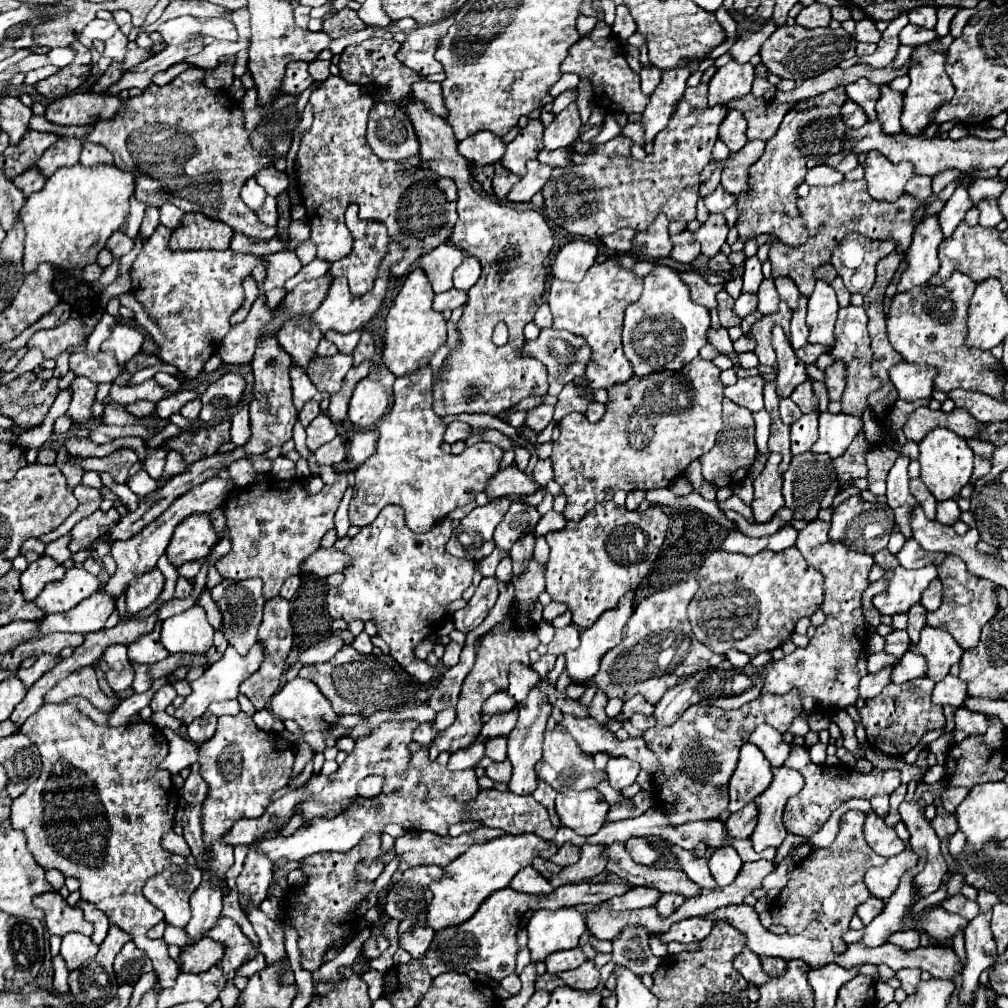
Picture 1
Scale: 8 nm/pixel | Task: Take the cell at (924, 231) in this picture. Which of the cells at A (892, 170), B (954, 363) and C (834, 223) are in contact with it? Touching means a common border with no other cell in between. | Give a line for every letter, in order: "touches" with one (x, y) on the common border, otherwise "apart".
A: apart
B: touches (911, 287)
C: touches (911, 239)

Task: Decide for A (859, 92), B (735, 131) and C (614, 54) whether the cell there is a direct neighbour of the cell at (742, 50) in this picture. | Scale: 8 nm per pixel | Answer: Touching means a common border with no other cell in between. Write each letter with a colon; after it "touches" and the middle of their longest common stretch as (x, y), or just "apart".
A: apart
B: apart
C: apart

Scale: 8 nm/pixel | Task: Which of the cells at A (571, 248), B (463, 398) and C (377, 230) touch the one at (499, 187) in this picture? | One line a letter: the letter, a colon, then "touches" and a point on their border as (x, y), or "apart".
A: apart
B: touches (497, 199)
C: apart

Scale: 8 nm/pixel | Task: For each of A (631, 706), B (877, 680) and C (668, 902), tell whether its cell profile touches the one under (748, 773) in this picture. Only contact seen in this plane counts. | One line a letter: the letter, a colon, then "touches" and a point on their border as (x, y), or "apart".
A: apart
B: apart
C: apart

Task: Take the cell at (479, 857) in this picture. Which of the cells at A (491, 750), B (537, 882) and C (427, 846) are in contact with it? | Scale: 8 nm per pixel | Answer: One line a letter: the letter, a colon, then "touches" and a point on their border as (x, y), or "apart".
A: apart
B: touches (518, 871)
C: touches (469, 847)

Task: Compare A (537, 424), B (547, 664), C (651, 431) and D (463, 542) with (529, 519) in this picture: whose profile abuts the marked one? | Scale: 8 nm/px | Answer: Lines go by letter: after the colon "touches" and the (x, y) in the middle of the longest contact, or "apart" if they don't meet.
A: apart
B: apart
C: apart
D: touches (498, 524)

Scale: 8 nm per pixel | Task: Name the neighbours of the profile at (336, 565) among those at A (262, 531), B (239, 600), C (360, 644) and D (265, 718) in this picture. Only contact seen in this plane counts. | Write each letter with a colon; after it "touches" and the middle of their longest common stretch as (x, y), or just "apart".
A: touches (305, 559)
B: apart
C: apart
D: apart

